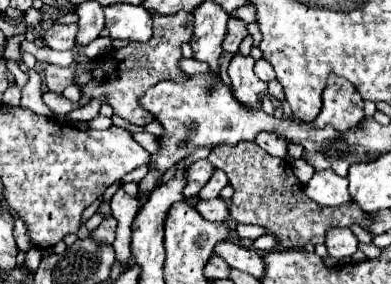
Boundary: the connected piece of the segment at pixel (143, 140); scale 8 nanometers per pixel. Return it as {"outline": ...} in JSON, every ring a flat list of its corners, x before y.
{"outline":[[140,131,140,133,134,133,132,137,134,137,134,141,140,143,148,153,154,153,154,151,158,149,158,139,156,139,156,135,152,135,152,133]]}

